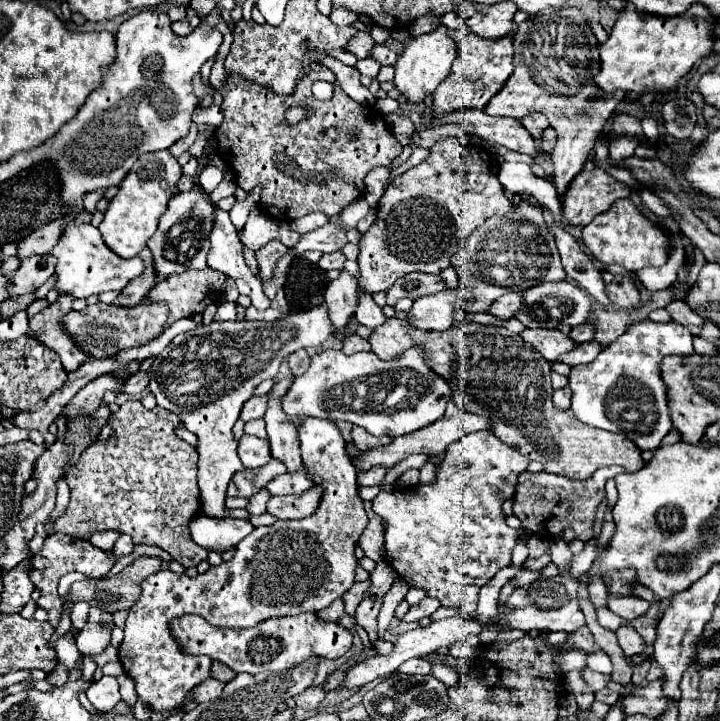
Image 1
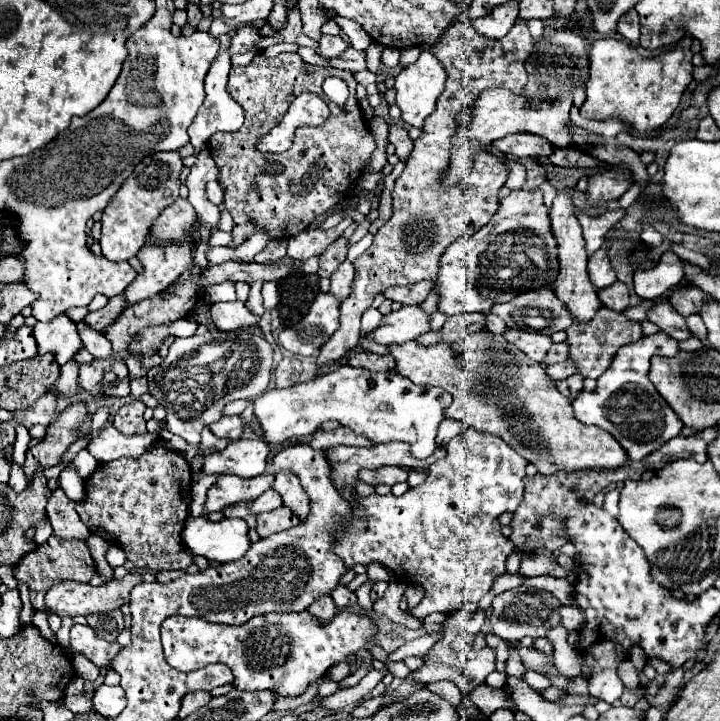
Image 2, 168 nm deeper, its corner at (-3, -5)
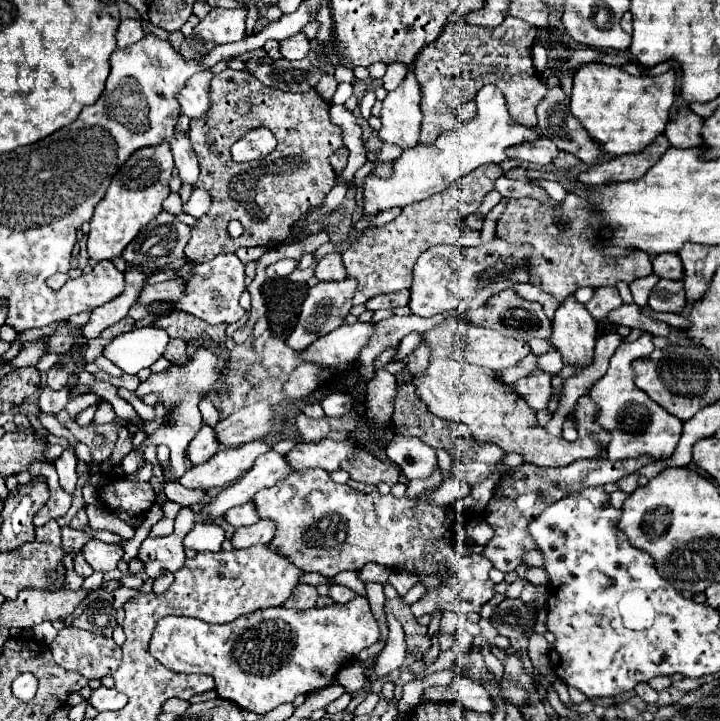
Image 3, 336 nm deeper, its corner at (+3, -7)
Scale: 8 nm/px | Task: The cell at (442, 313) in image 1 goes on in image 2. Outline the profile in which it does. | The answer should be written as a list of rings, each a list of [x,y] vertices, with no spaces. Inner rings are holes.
[[[420,304],[402,306],[398,312],[384,316],[382,326],[366,336],[374,338],[378,344],[404,344],[416,340],[418,336],[430,332],[430,314],[422,310]]]

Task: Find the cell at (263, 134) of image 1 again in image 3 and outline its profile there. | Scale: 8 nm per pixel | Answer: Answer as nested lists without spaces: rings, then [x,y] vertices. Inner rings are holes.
[[[224,70],[216,74],[210,82],[210,110],[202,116],[190,122],[188,138],[192,142],[192,148],[198,156],[200,164],[200,176],[194,188],[208,190],[212,198],[210,210],[198,218],[198,222],[190,230],[188,246],[184,248],[184,254],[194,264],[210,262],[218,254],[236,252],[240,246],[262,246],[262,248],[276,248],[284,240],[290,238],[292,228],[298,224],[302,216],[308,214],[310,208],[320,206],[326,198],[326,194],[334,186],[334,170],[328,162],[328,156],[334,154],[342,146],[342,130],[334,126],[328,118],[330,102],[326,102],[316,90],[300,92],[300,94],[284,94],[280,90],[264,88],[254,76],[250,76],[244,70]],[[252,128],[268,128],[278,138],[278,146],[272,154],[268,154],[260,162],[250,164],[238,164],[230,156],[230,148],[236,140],[240,140],[246,132]],[[240,220],[244,226],[244,234],[240,238],[228,236],[228,222]]]

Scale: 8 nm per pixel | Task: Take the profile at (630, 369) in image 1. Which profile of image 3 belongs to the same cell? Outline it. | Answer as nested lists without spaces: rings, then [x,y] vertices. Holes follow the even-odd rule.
[[[648,332],[642,334],[636,342],[622,342],[610,358],[606,376],[598,380],[590,390],[592,400],[600,406],[596,422],[602,428],[606,428],[612,436],[608,444],[608,460],[626,460],[638,456],[652,456],[656,460],[670,458],[682,436],[682,422],[634,386],[632,360],[640,356],[648,356],[648,352],[652,350],[654,350],[652,334]]]

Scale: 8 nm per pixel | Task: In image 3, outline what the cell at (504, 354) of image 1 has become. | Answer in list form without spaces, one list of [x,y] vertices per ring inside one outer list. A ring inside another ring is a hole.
[[[450,318],[422,334],[422,340],[432,350],[426,374],[416,378],[416,390],[420,400],[428,406],[428,412],[442,420],[462,424],[478,442],[490,442],[506,452],[518,452],[526,462],[536,466],[568,466],[574,460],[598,458],[604,454],[604,450],[590,436],[584,440],[568,442],[564,438],[548,434],[542,426],[538,426],[536,412],[532,412],[528,404],[524,404],[524,400],[512,396],[512,392],[508,392],[508,386],[498,382],[490,370],[454,362],[450,358],[452,336],[454,334],[450,332]]]

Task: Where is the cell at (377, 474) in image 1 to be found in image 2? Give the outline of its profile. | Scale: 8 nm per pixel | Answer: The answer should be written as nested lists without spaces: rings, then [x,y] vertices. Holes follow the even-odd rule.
[[[382,466],[376,470],[362,470],[360,480],[370,484],[370,486],[378,486],[378,484],[388,484],[394,486],[396,482],[404,482],[408,478],[408,472],[404,468],[396,468],[396,466]]]

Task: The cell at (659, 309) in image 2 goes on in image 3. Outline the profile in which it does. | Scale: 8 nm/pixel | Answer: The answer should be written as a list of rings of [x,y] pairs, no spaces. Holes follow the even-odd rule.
[[[622,304],[614,312],[606,316],[606,322],[614,326],[628,326],[628,328],[640,328],[644,332],[650,332],[652,336],[668,336],[670,328],[666,324],[658,324],[656,320],[644,316],[640,312],[640,306],[636,304]]]

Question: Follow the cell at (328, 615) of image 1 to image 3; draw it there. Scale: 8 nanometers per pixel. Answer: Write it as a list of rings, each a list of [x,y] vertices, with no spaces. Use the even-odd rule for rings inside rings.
[[[298,584],[290,598],[284,602],[286,608],[294,608],[294,610],[308,610],[308,608],[314,608],[316,606],[316,598],[318,598],[318,592],[314,586],[308,586],[308,584]]]

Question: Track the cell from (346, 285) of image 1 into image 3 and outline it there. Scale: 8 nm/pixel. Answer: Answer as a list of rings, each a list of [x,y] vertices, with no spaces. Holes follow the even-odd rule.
[[[334,250],[326,256],[322,256],[316,262],[316,272],[318,280],[344,280],[346,278],[346,268],[342,264],[342,252]]]

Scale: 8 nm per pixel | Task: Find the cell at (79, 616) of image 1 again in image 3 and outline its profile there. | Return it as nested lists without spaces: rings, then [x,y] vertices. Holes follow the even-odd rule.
[[[74,626],[62,628],[58,632],[58,636],[50,644],[50,652],[52,652],[52,658],[54,658],[54,662],[58,666],[62,666],[64,670],[80,672],[86,678],[104,678],[104,676],[110,676],[110,674],[114,674],[118,670],[120,660],[122,660],[120,646],[116,646],[116,642],[112,638],[96,636],[96,634],[88,632],[88,630],[78,630]]]

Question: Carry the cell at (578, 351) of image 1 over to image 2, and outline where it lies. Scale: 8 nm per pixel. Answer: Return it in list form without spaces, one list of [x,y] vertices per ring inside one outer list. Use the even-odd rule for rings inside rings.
[[[562,362],[562,364],[550,364],[550,366],[546,366],[546,374],[550,378],[554,378],[556,382],[558,380],[564,380],[570,374],[576,374],[576,372],[578,372],[578,368],[572,362]]]

